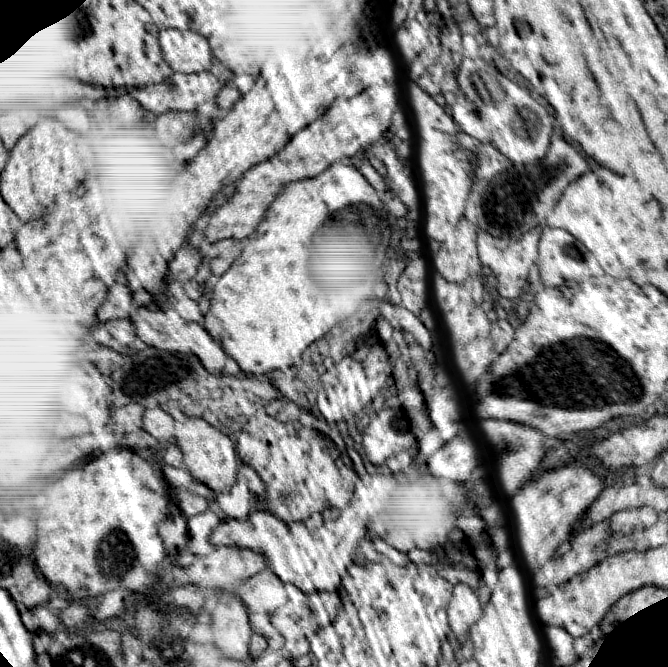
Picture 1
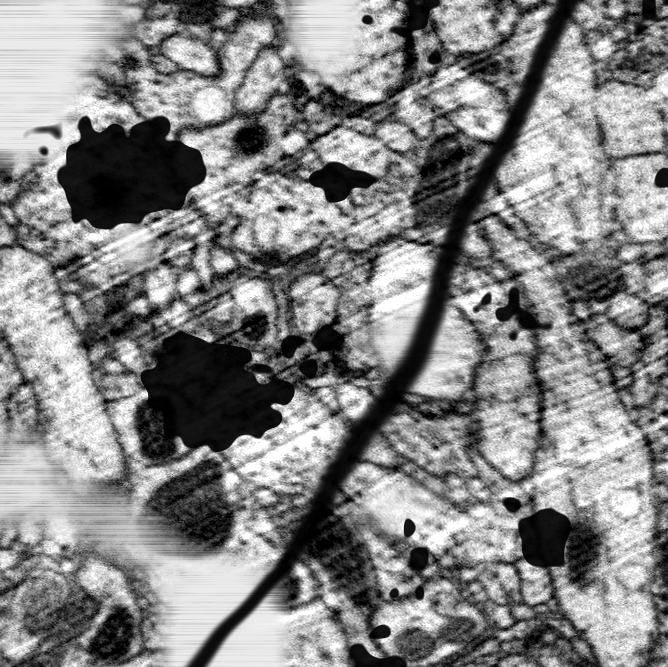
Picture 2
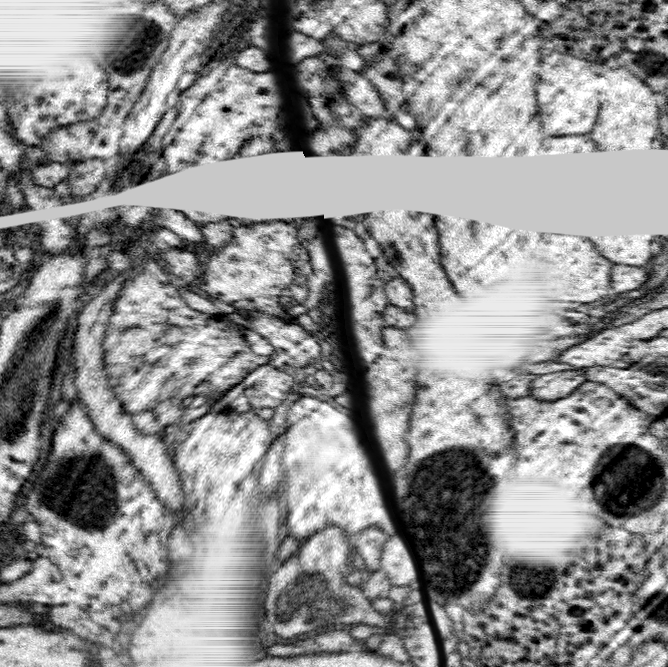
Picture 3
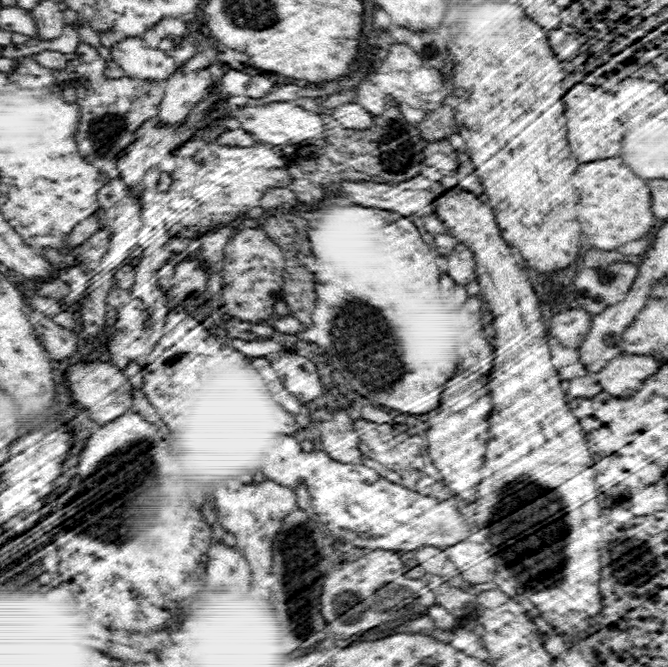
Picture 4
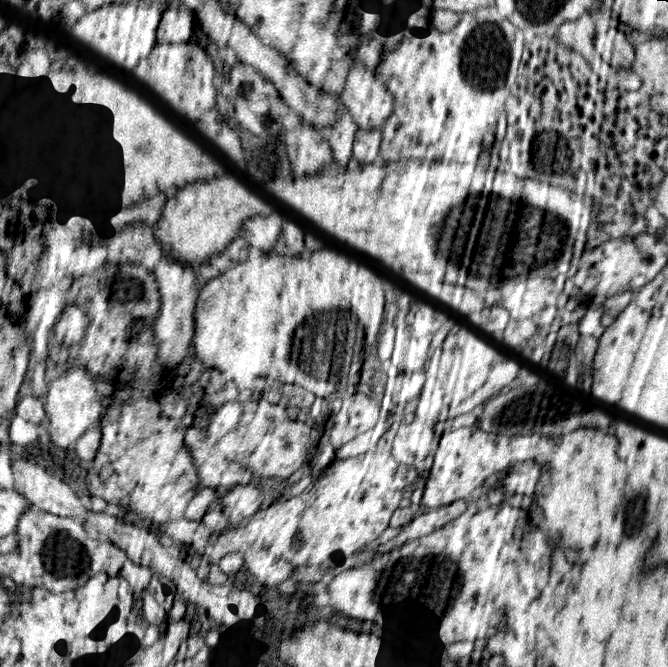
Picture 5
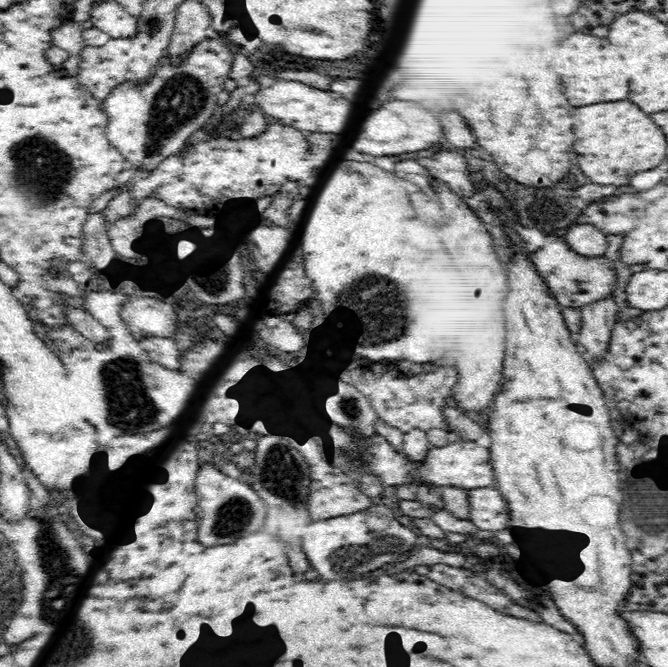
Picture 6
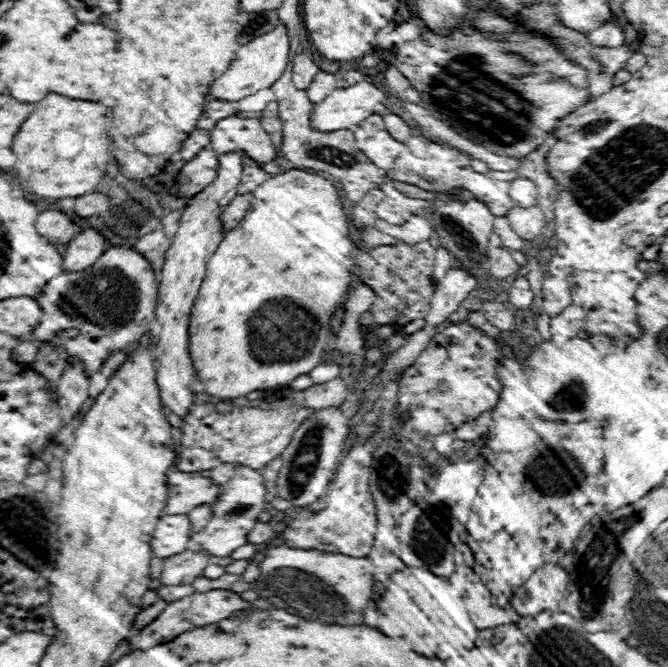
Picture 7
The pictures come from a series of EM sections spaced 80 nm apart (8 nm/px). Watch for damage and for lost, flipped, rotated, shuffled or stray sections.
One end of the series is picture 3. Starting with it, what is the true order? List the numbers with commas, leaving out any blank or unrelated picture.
3, 5, 4, 1, 2, 6, 7

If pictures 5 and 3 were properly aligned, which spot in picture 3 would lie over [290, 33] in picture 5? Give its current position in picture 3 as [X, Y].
[630, 341]

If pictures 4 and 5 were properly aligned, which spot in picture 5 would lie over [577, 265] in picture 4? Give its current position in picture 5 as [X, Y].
[233, 121]

